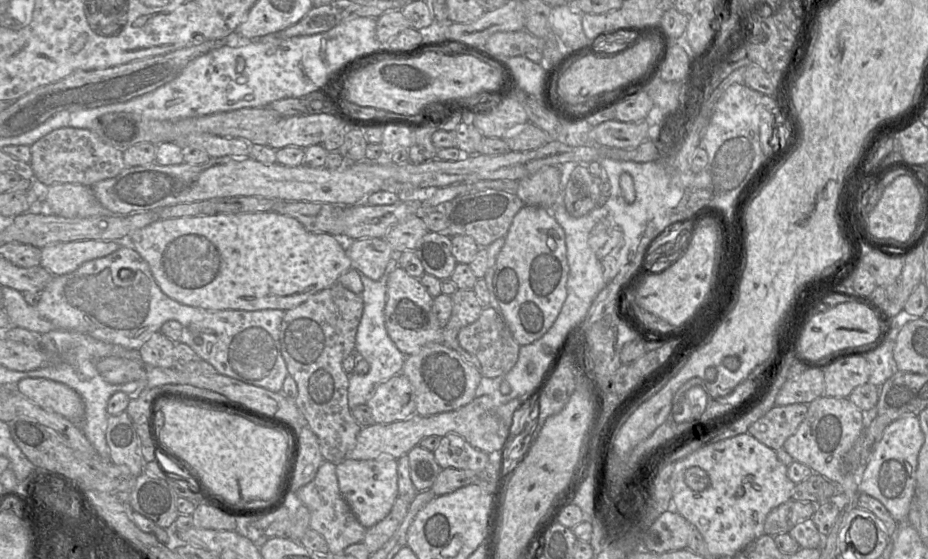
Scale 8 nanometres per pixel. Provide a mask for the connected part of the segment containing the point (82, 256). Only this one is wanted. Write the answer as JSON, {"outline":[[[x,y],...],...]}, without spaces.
{"outline":[[[82,240],[50,244],[41,249],[40,265],[53,276],[65,275],[85,262],[115,252],[123,243],[126,242]]]}

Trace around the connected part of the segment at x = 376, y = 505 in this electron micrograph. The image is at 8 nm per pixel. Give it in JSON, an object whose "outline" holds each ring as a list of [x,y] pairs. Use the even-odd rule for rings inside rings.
{"outline":[[[393,457],[373,460],[344,459],[336,464],[336,476],[342,496],[366,529],[383,520],[398,497],[397,459]]]}

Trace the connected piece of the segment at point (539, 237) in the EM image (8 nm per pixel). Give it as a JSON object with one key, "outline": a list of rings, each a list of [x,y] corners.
{"outline":[[[524,205],[514,216],[495,264],[493,289],[500,315],[514,340],[524,346],[541,338],[558,317],[567,296],[569,274],[565,232],[551,212],[544,207]]]}

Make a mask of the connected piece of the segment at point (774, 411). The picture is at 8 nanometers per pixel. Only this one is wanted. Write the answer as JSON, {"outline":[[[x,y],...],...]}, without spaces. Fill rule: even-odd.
{"outline":[[[795,403],[772,407],[748,428],[747,433],[776,451],[795,433],[808,410],[808,404]]]}

